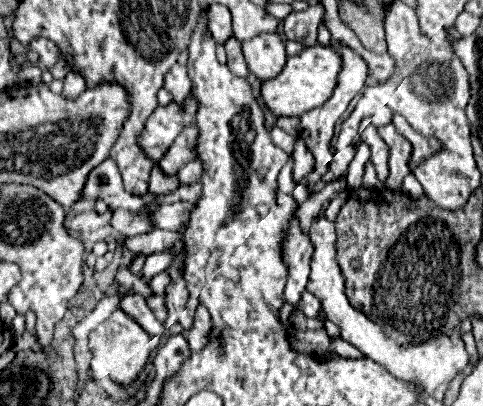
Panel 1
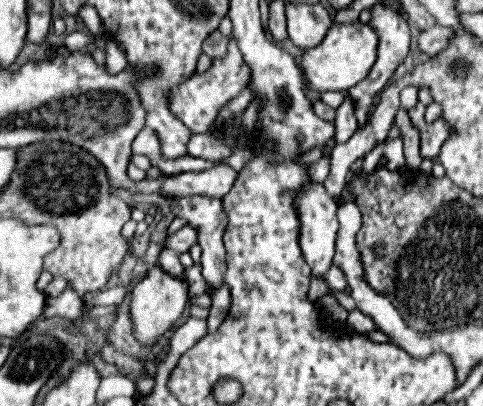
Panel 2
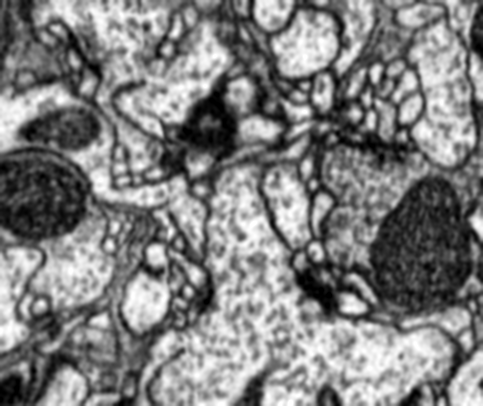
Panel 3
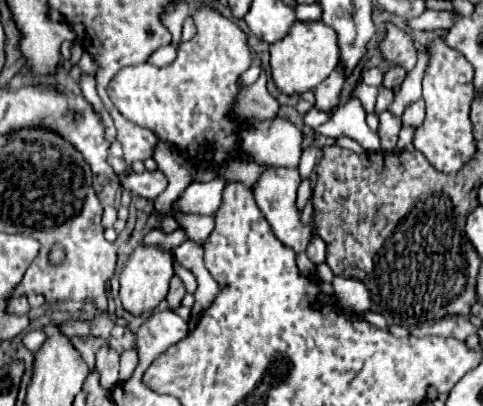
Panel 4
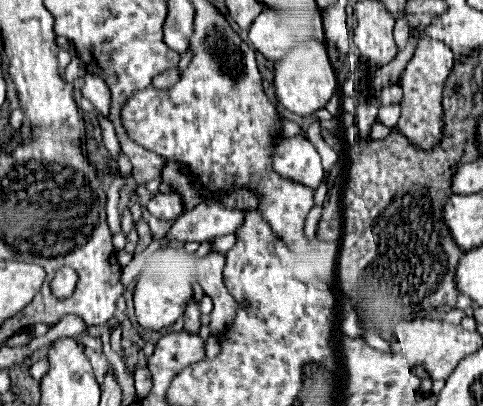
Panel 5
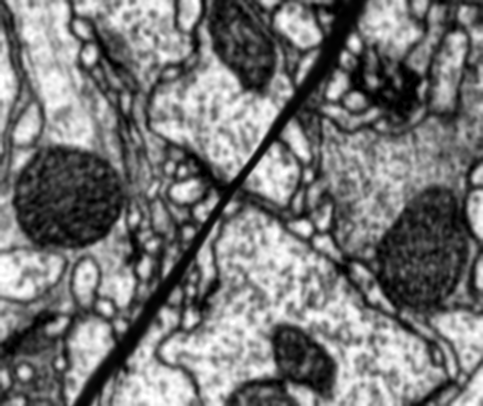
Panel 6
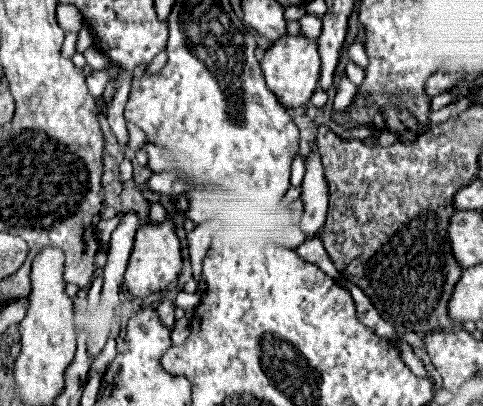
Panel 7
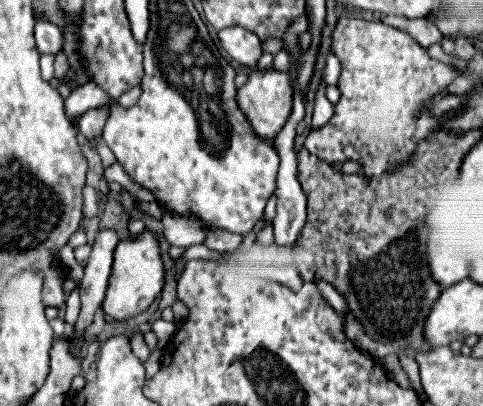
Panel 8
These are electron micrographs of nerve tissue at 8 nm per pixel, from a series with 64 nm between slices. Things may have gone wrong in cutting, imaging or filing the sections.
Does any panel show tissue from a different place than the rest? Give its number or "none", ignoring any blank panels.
none

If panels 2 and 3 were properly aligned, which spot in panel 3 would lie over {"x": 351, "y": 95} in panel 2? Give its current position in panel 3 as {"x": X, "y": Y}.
{"x": 322, "y": 78}

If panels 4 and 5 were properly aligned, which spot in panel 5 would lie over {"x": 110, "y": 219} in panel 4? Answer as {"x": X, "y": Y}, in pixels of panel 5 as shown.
{"x": 122, "y": 242}

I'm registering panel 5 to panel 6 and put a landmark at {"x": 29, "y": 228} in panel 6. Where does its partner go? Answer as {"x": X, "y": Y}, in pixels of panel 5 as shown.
{"x": 5, "y": 239}

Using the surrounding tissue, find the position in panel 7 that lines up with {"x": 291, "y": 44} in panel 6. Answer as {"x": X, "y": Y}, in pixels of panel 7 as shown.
{"x": 260, "y": 35}

